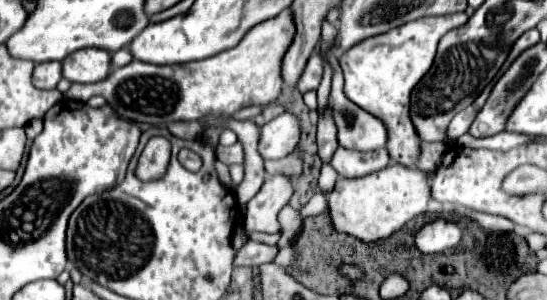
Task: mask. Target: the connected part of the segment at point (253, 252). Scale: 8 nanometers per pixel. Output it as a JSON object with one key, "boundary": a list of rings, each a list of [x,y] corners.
{"boundary":[[[249,239],[241,249],[237,249],[233,265],[259,267],[263,263],[271,263],[275,255],[277,255],[277,245],[265,245]]]}

